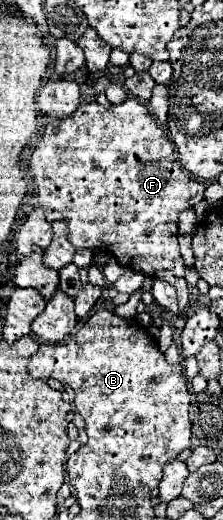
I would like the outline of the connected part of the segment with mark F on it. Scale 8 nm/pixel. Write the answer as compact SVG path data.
M127 98L123 104L119 106L111 106L111 110L105 110L99 102L91 102L91 104L79 104L79 108L69 116L69 118L63 118L63 120L51 120L45 128L45 134L39 142L39 146L33 150L33 156L31 156L31 164L29 164L29 170L33 174L33 180L35 180L35 188L37 188L37 198L39 198L39 206L43 208L45 212L45 218L49 222L55 222L55 220L65 220L67 226L69 226L69 240L75 248L99 248L103 252L109 252L111 256L115 256L115 260L125 266L125 268L131 268L131 270L137 270L137 272L143 272L147 276L153 276L161 270L169 270L173 272L175 276L183 276L185 274L185 264L183 264L183 258L179 254L179 244L177 244L177 218L183 210L187 208L193 208L197 202L203 200L203 192L205 192L205 184L197 182L193 178L191 172L187 172L181 164L179 164L179 158L177 158L177 152L175 152L175 146L173 142L169 140L169 136L165 134L165 130L157 124L157 120L149 114L149 110L137 102L135 98Z

